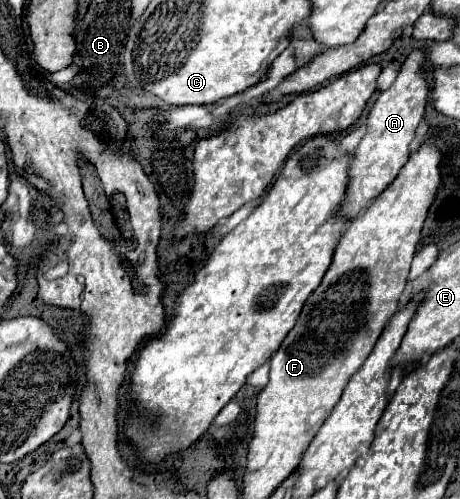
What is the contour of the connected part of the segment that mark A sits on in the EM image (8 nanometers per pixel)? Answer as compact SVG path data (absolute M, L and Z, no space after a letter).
M413 51L409 59L403 63L395 83L379 95L375 105L371 107L367 115L367 131L353 153L351 165L349 165L349 185L345 199L341 203L341 217L347 221L355 219L379 193L385 191L385 187L399 175L399 169L409 159L409 143L415 137L415 129L421 123L425 115L425 105L429 99L429 83L423 75L425 65L425 53Z

